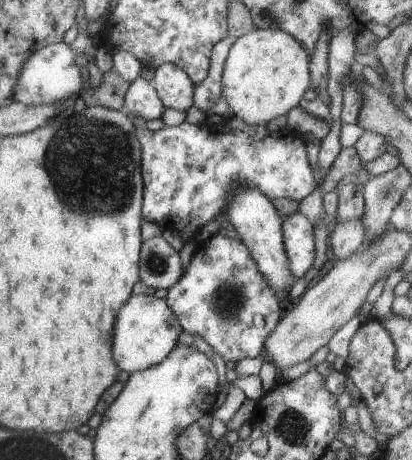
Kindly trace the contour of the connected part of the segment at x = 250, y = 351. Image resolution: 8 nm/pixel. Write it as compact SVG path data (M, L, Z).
M220 233L196 245L188 265L178 281L167 289L164 299L174 312L182 331L201 337L225 363L235 363L260 354L266 336L280 319L279 299L258 271L248 248L240 239L230 239Z

